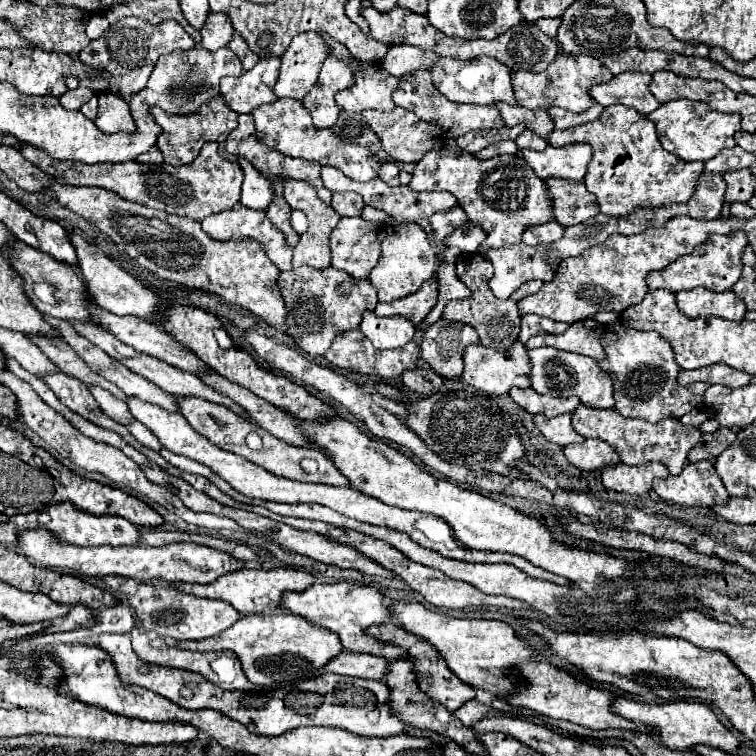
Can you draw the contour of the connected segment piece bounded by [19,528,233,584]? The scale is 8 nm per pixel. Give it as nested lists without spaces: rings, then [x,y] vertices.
[[[41,528],[25,530],[19,538],[19,552],[25,554],[35,566],[49,568],[49,570],[63,570],[77,576],[89,576],[89,578],[103,578],[109,574],[119,574],[125,578],[133,578],[143,584],[173,584],[173,582],[191,582],[191,584],[211,584],[221,576],[215,576],[211,572],[217,566],[231,566],[231,558],[225,552],[189,544],[189,542],[175,542],[161,548],[151,546],[123,546],[123,548],[111,548],[111,546],[97,546],[97,548],[83,548],[83,546],[61,546],[55,542],[55,536],[51,532],[45,532]]]

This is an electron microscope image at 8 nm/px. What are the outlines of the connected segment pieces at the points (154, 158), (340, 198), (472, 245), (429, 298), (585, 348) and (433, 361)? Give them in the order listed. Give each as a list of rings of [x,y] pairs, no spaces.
[[[153,146],[149,152],[141,154],[141,156],[137,158],[137,162],[145,162],[145,164],[161,164],[161,162],[163,162],[163,154],[161,154],[161,150],[159,150],[157,146]]]
[[[355,192],[333,193],[331,206],[343,217],[355,217],[361,214],[363,200]]]
[[[469,222],[467,226],[461,226],[459,230],[455,230],[451,238],[447,238],[447,246],[457,246],[461,252],[477,252],[483,240],[485,240],[483,230],[479,230],[479,226]]]
[[[431,280],[421,286],[421,290],[413,292],[411,296],[403,296],[393,302],[379,302],[375,314],[379,316],[403,316],[413,324],[419,324],[429,310],[437,304],[437,282]]]
[[[581,320],[581,322],[575,322],[567,332],[557,336],[537,334],[525,342],[525,348],[533,350],[539,346],[553,346],[565,352],[575,352],[575,354],[589,356],[593,360],[601,360],[605,358],[605,354],[599,342],[599,332],[601,332],[601,324],[597,324],[595,320]]]
[[[441,318],[425,330],[421,356],[437,374],[457,378],[463,370],[463,350],[471,342],[479,342],[472,326]]]

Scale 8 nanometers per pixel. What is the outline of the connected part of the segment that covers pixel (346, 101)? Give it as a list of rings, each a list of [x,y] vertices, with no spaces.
[[[373,68],[367,74],[355,72],[355,84],[347,90],[337,92],[337,106],[345,112],[363,112],[363,110],[393,110],[391,100],[393,90],[397,88],[397,78],[387,74],[383,68]]]

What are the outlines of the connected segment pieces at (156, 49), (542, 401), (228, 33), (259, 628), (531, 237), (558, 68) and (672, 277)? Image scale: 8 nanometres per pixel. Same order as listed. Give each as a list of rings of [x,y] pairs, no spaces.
[[[121,18],[101,38],[91,40],[89,46],[79,52],[79,60],[87,66],[109,70],[113,78],[105,84],[103,90],[119,94],[121,98],[129,98],[147,84],[149,74],[159,56],[171,54],[175,50],[193,50],[193,48],[197,48],[197,42],[175,22],[163,22],[161,26],[153,26],[139,18]]]
[[[511,388],[509,396],[527,412],[531,414],[547,414],[547,416],[559,416],[565,412],[573,412],[579,406],[579,398],[553,398],[553,396],[543,396],[537,394],[533,388],[521,390],[521,388]]]
[[[211,12],[207,16],[205,26],[201,28],[201,46],[205,50],[217,52],[219,48],[227,46],[231,36],[233,36],[233,24],[229,22],[229,16],[223,12]]]
[[[267,614],[267,616],[241,616],[231,628],[219,636],[207,640],[187,640],[179,642],[185,650],[197,652],[223,652],[233,650],[243,664],[243,672],[249,682],[257,686],[283,686],[293,684],[295,680],[311,678],[311,670],[319,672],[329,660],[343,652],[341,640],[331,630],[299,618],[295,614]]]
[[[547,222],[543,226],[533,226],[523,234],[523,242],[529,246],[539,246],[539,244],[553,244],[561,240],[565,234],[565,226],[559,222]]]
[[[559,48],[559,54],[555,62],[545,72],[511,72],[513,80],[513,92],[517,98],[517,104],[525,108],[549,108],[559,106],[571,112],[583,112],[591,104],[589,88],[599,82],[609,82],[613,74],[603,66],[599,58],[587,56],[587,54],[567,54]]]
[[[735,230],[731,234],[711,234],[701,246],[695,248],[693,254],[681,256],[675,262],[671,262],[667,268],[663,270],[655,270],[647,274],[647,286],[651,290],[655,288],[667,288],[671,292],[681,292],[681,290],[693,290],[697,286],[715,290],[715,292],[725,292],[731,290],[733,284],[737,282],[737,278],[741,278],[741,270],[743,270],[743,250],[747,246],[747,236],[743,234],[743,230]]]

